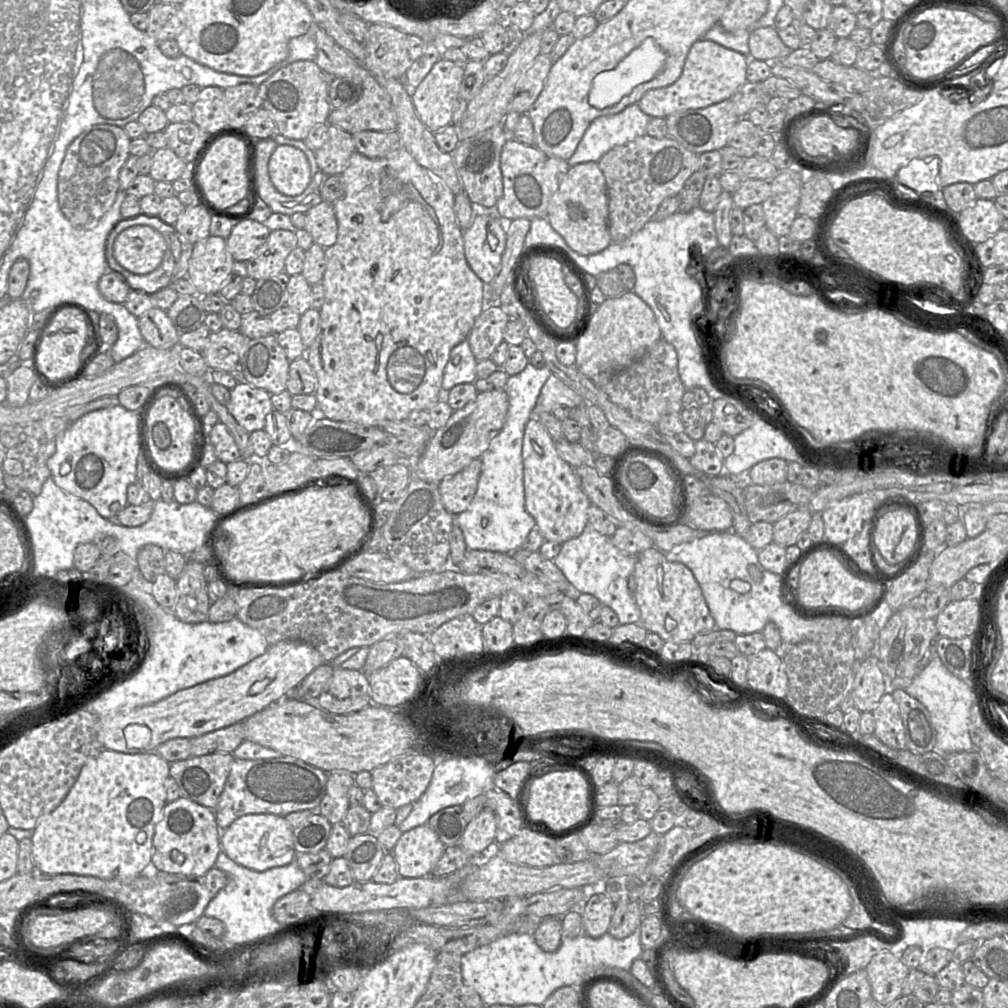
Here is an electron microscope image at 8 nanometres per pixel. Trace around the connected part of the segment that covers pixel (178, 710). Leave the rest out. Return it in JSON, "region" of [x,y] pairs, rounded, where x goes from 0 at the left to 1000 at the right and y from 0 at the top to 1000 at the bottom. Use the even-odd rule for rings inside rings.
{"region":[[[279,636],[268,640],[265,646],[238,662],[234,666],[217,673],[212,673],[191,682],[179,685],[166,692],[150,699],[132,703],[119,708],[107,708],[97,712],[97,735],[105,744],[125,748],[154,745],[155,742],[173,732],[192,732],[213,724],[240,716],[284,692],[294,686],[294,682],[314,662],[321,659],[318,649],[309,640],[299,636]]]}

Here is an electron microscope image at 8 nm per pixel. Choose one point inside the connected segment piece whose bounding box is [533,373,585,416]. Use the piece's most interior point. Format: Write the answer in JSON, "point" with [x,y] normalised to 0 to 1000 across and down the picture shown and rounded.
{"point":[551,389]}

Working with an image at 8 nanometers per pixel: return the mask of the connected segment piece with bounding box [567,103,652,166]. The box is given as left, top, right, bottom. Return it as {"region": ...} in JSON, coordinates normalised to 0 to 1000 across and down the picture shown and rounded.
{"region":[[[632,102],[610,114],[592,116],[580,130],[569,153],[563,159],[564,165],[584,160],[593,161],[609,146],[640,134],[646,117]]]}

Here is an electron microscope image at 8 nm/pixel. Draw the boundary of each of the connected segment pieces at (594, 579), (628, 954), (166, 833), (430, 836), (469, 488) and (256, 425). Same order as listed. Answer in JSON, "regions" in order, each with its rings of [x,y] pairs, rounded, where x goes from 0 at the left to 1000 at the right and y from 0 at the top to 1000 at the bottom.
{"regions":[[[[582,519],[574,533],[558,540],[555,550],[548,557],[566,579],[568,589],[585,589],[591,592],[598,601],[606,603],[611,608],[616,620],[635,618],[635,605],[623,585],[623,572],[629,567],[631,553],[617,550],[608,541],[606,533],[595,530]]],[[[635,920],[618,932],[611,932],[603,925],[594,931],[580,926],[567,932],[559,932],[551,944],[541,944],[532,936],[527,926],[505,926],[458,947],[457,964],[460,975],[469,980],[482,998],[504,997],[538,998],[550,983],[560,978],[570,978],[583,968],[599,964],[602,960],[625,963],[630,951],[634,951],[638,940],[635,934]]],[[[179,791],[166,797],[162,811],[154,819],[151,856],[157,864],[170,867],[199,869],[213,860],[219,843],[219,824],[213,806],[190,794]]],[[[423,816],[399,826],[388,846],[393,854],[395,867],[401,871],[429,869],[430,862],[439,848],[442,839],[433,825]]],[[[477,454],[470,455],[462,464],[436,479],[438,500],[449,512],[465,503],[473,487],[477,462]]],[[[237,379],[228,386],[224,404],[247,430],[262,426],[264,413],[272,406],[269,391],[245,379]]]]}

